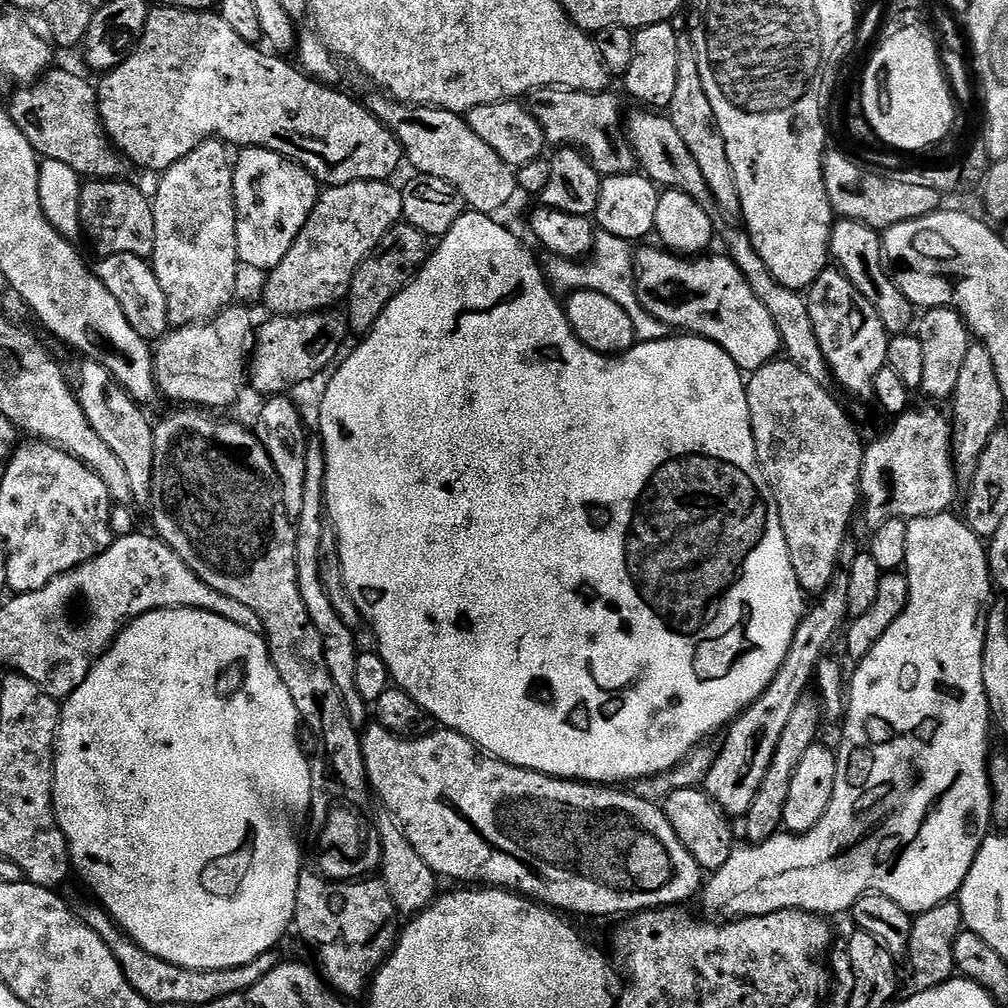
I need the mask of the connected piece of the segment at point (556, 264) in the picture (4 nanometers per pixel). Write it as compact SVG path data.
M597 231L596 238L592 241L592 251L586 258L567 260L561 256L552 256L549 261L549 264L546 264L546 276L553 289L559 290L561 293L564 291L564 294L582 290L606 294L606 298L610 298L610 302L618 302L618 306L622 306L622 310L626 310L626 314L630 314L630 322L634 326L637 341L658 344L669 339L668 325L663 324L654 314L647 312L642 306L642 302L638 302L636 261L633 245L629 241L614 238L614 234L609 232Z

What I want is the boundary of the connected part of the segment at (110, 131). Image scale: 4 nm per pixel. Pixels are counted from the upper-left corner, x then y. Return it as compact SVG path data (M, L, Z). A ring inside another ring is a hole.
M161 6L153 7L148 13L148 21L144 27L144 33L136 46L135 52L128 59L118 65L113 72L107 73L104 80L98 84L98 99L100 101L100 120L104 123L104 131L108 134L113 148L128 161L129 165L145 168L148 172L162 174L174 162L186 158L201 144L209 138L219 138L225 145L237 144L237 149L265 148L271 152L277 152L287 160L300 164L321 185L335 186L338 184L353 184L359 180L382 180L387 181L400 168L400 162L405 159L405 154L396 136L382 122L375 117L359 100L351 100L344 92L335 92L332 86L319 80L312 79L307 72L301 70L295 63L287 64L287 59L265 50L255 43L238 38L234 30L230 30L230 22L226 22L219 14L212 10L201 10L189 12L187 8L170 8Z

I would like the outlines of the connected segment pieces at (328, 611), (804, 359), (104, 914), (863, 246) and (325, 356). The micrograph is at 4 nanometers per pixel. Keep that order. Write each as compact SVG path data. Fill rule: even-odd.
M309 433L306 436L306 483L305 497L302 498L302 514L296 521L296 569L298 570L299 593L302 602L309 611L310 620L318 629L318 634L323 638L323 653L326 654L326 666L330 670L330 676L334 684L338 686L343 701L346 702L347 713L350 720L358 730L367 727L370 720L370 708L365 700L358 694L355 685L355 663L357 654L360 651L356 645L355 631L346 626L334 610L330 602L328 592L321 582L320 576L320 550L322 530L324 529L324 480L325 480L325 452L324 443L317 433Z
M656 110L636 111L640 112L632 112L629 116L627 113L626 135L628 145L636 155L639 171L650 177L661 189L686 194L694 198L694 202L698 202L702 210L706 210L713 225L719 226L718 236L719 239L720 236L724 239L724 244L728 247L726 249L728 259L736 263L738 270L742 270L746 282L750 282L750 290L754 290L754 298L758 298L758 302L762 302L762 306L770 310L770 318L774 318L778 326L783 355L794 366L798 366L798 370L803 370L808 377L814 378L818 386L831 389L834 384L832 371L826 362L826 354L822 354L822 346L818 346L818 334L814 334L814 322L810 322L807 299L801 293L782 286L782 282L778 282L774 274L770 274L766 262L758 258L752 239L748 237L743 227L735 228L732 224L724 224L720 228L720 223L726 220L725 213L721 212L716 204L714 194L710 194L710 186L706 186L706 178L702 178L702 170L699 169L698 162L694 162L686 141L678 134L671 118Z
M91 903L78 908L80 919L84 921L86 926L90 926L90 930L94 930L94 934L98 934L98 938L102 938L102 942L106 942L106 946L114 954L118 966L122 966L122 974L126 974L126 982L130 982L130 986L134 986L134 990L138 994L142 994L142 998L152 1006L156 1006L156 1004L200 1004L200 1006L207 1006L218 998L226 998L235 992L244 992L250 986L254 986L254 982L266 978L266 974L270 974L270 970L274 970L282 963L279 951L273 950L254 958L254 962L246 962L246 966L234 966L222 970L199 972L182 966L174 966L162 958L154 958L149 952L142 950L142 946L135 944L120 929L119 924L112 919L112 915L105 908L101 908L99 903Z
M837 219L832 225L828 251L840 271L846 274L846 278L850 278L850 282L858 286L860 293L875 304L888 333L904 334L913 327L918 316L917 309L908 301L906 294L902 294L902 290L892 279L882 259L884 242L877 229L866 226L862 222Z
M336 310L312 312L308 316L273 315L268 319L272 320L259 325L246 377L250 388L261 392L264 398L287 393L287 388L304 384L319 372L327 373L333 367L332 359L341 355L344 339L350 336L347 319L341 313L339 316Z

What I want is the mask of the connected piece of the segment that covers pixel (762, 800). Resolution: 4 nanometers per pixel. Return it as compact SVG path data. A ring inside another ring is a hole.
M803 693L799 702L795 704L794 711L790 714L790 719L778 740L778 747L774 752L774 758L771 759L770 769L766 772L762 786L759 787L758 794L755 795L754 802L751 803L750 810L744 817L747 834L745 837L751 843L768 840L781 829L784 814L791 801L794 774L797 773L806 750L812 744L817 743L819 737L817 734L824 714L819 699L813 693L810 694Z

